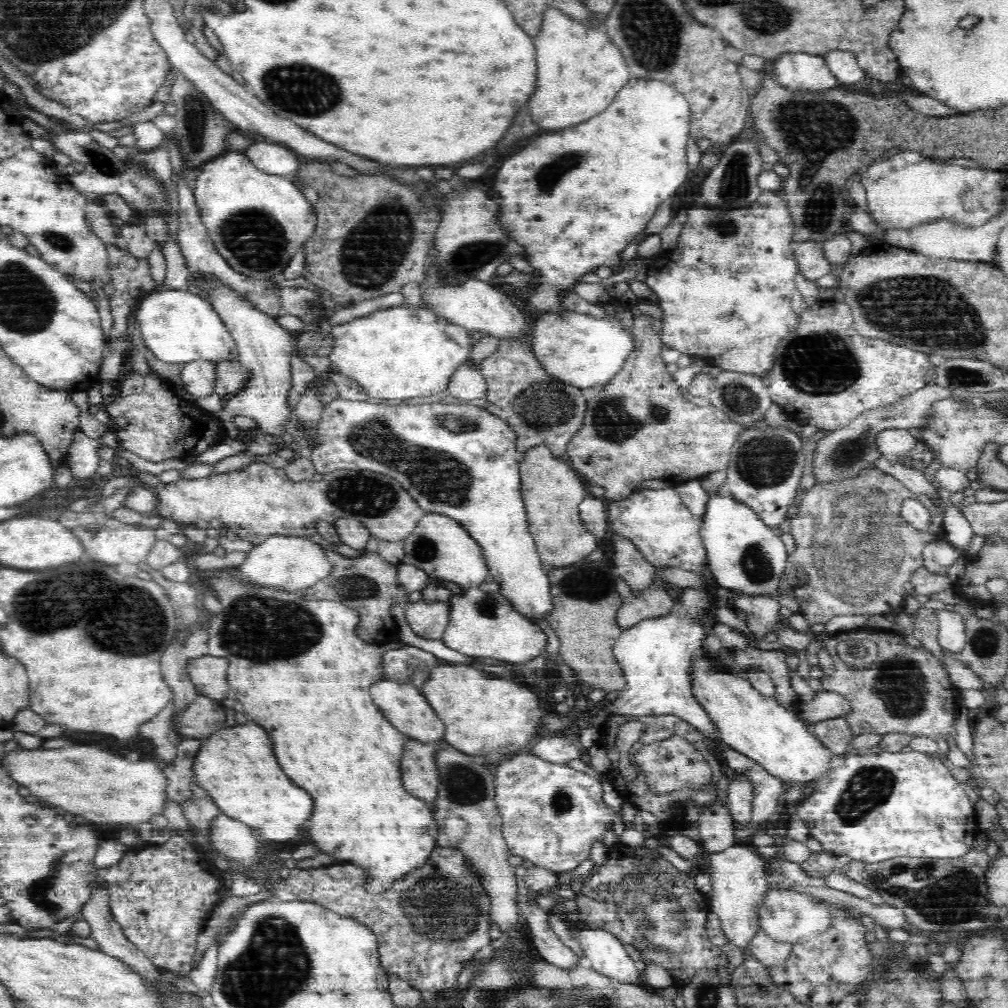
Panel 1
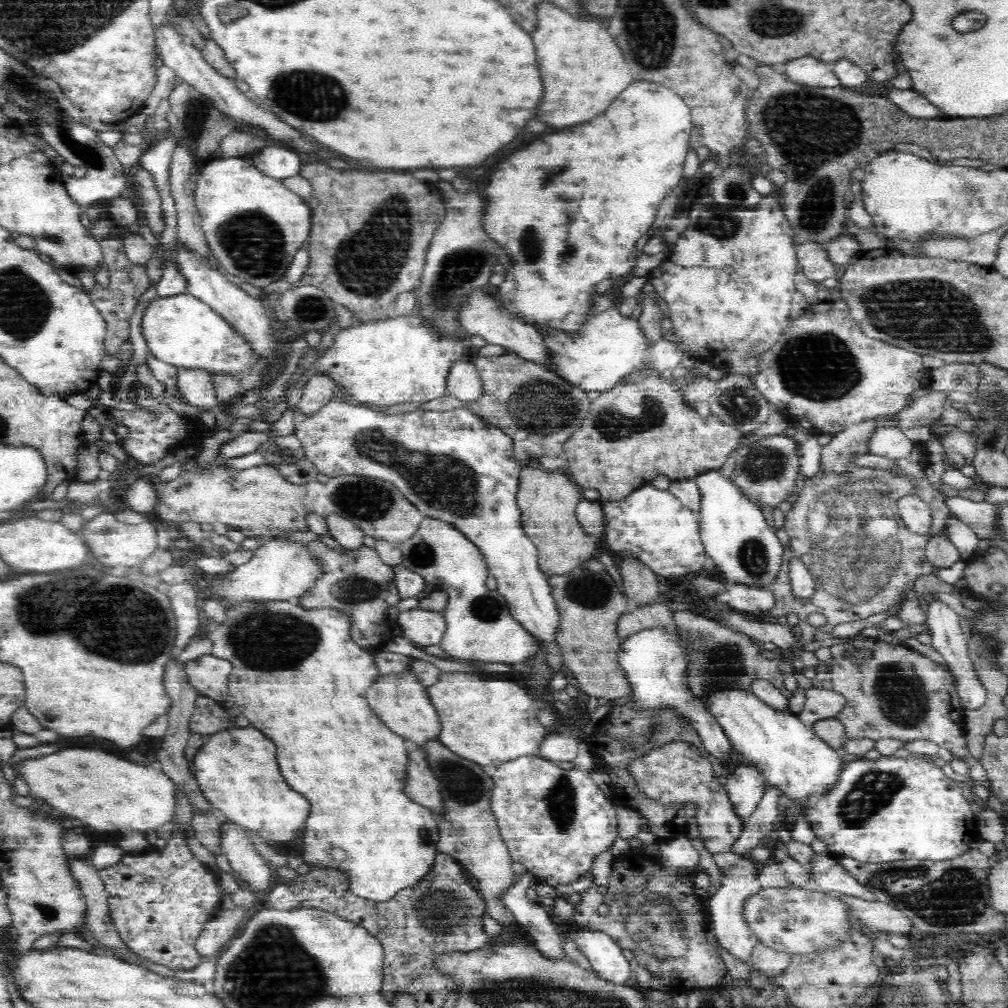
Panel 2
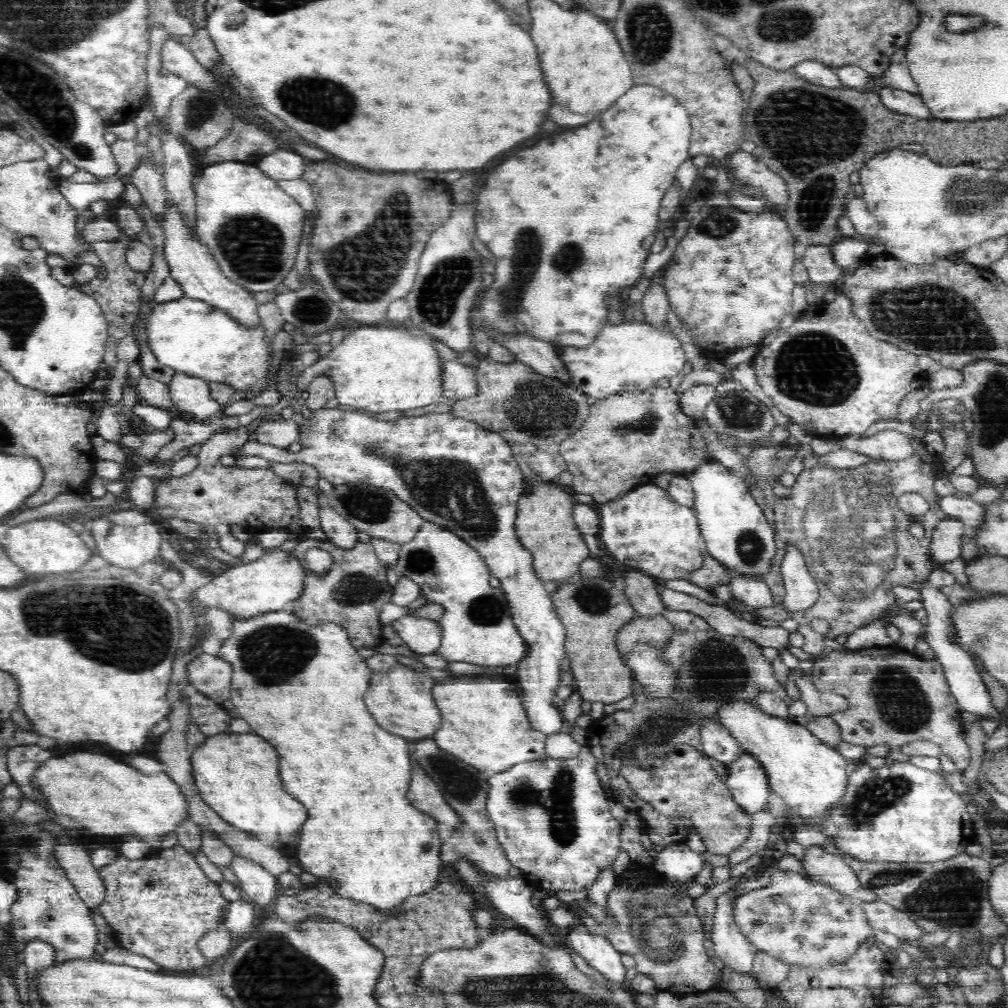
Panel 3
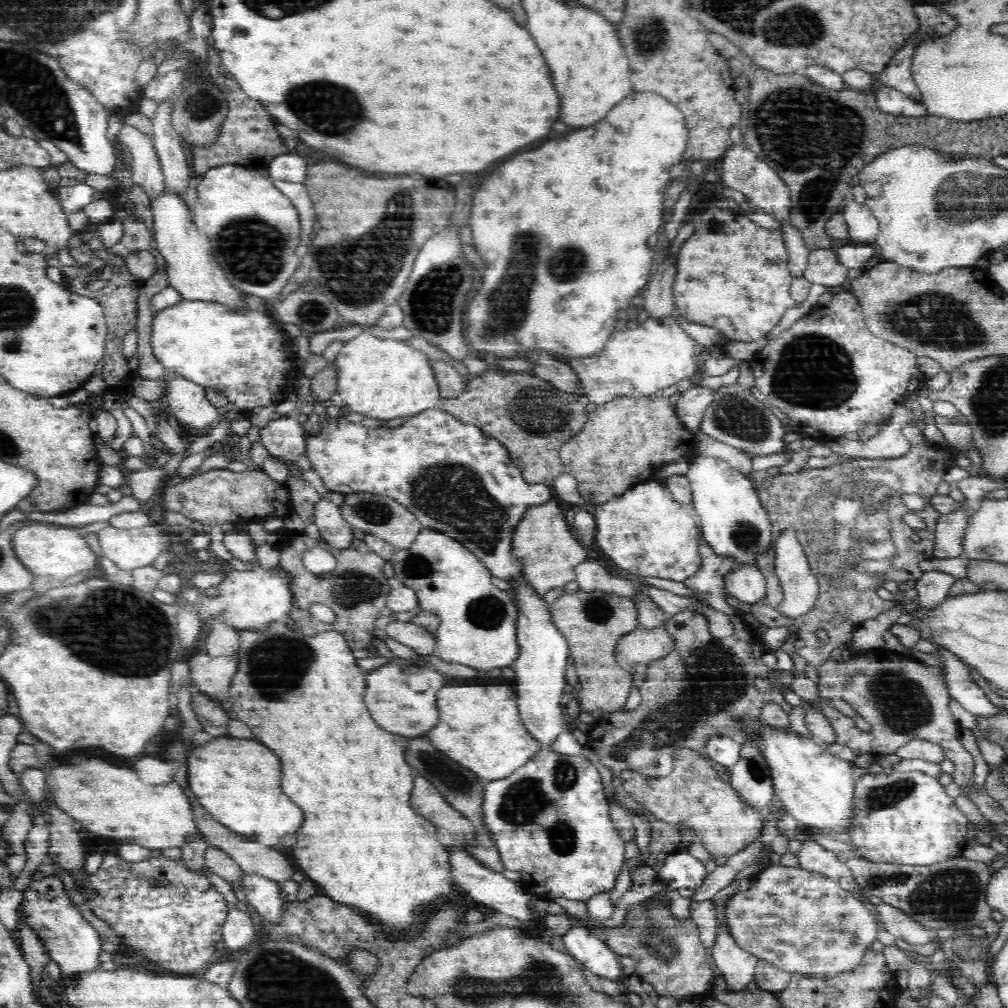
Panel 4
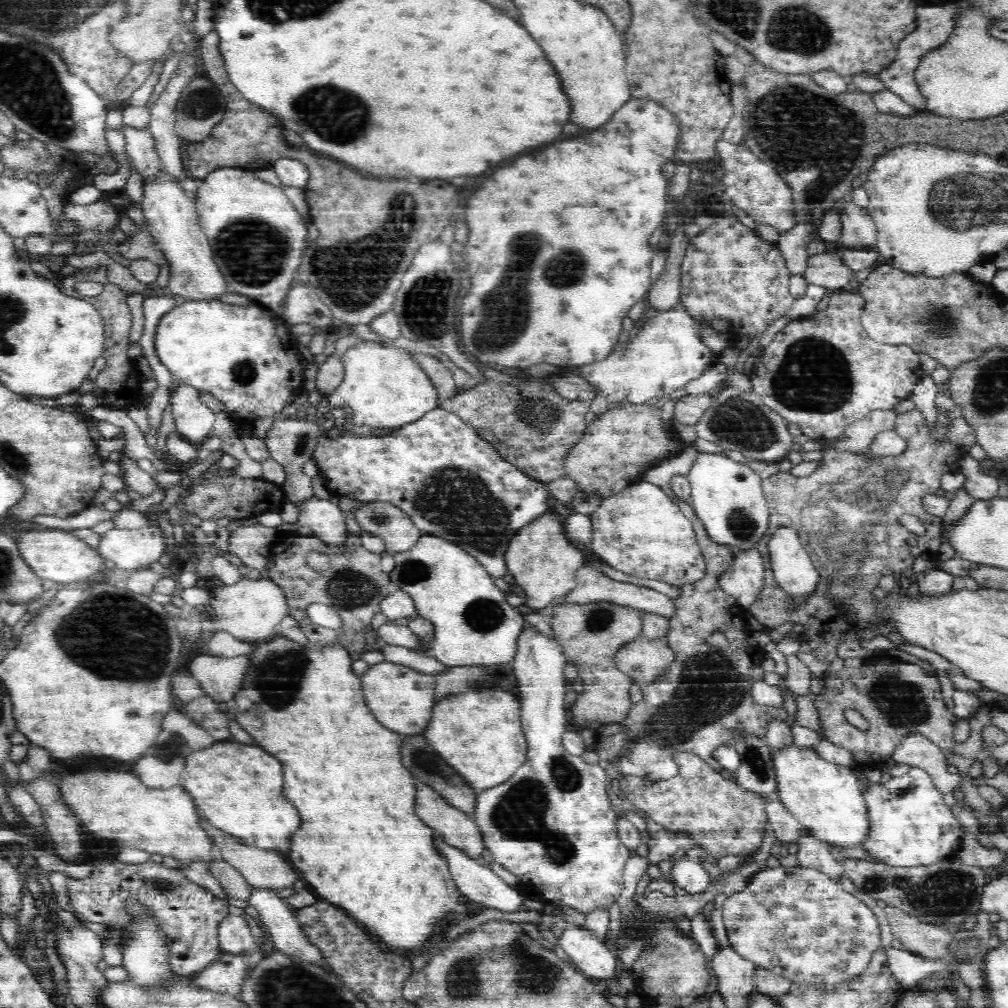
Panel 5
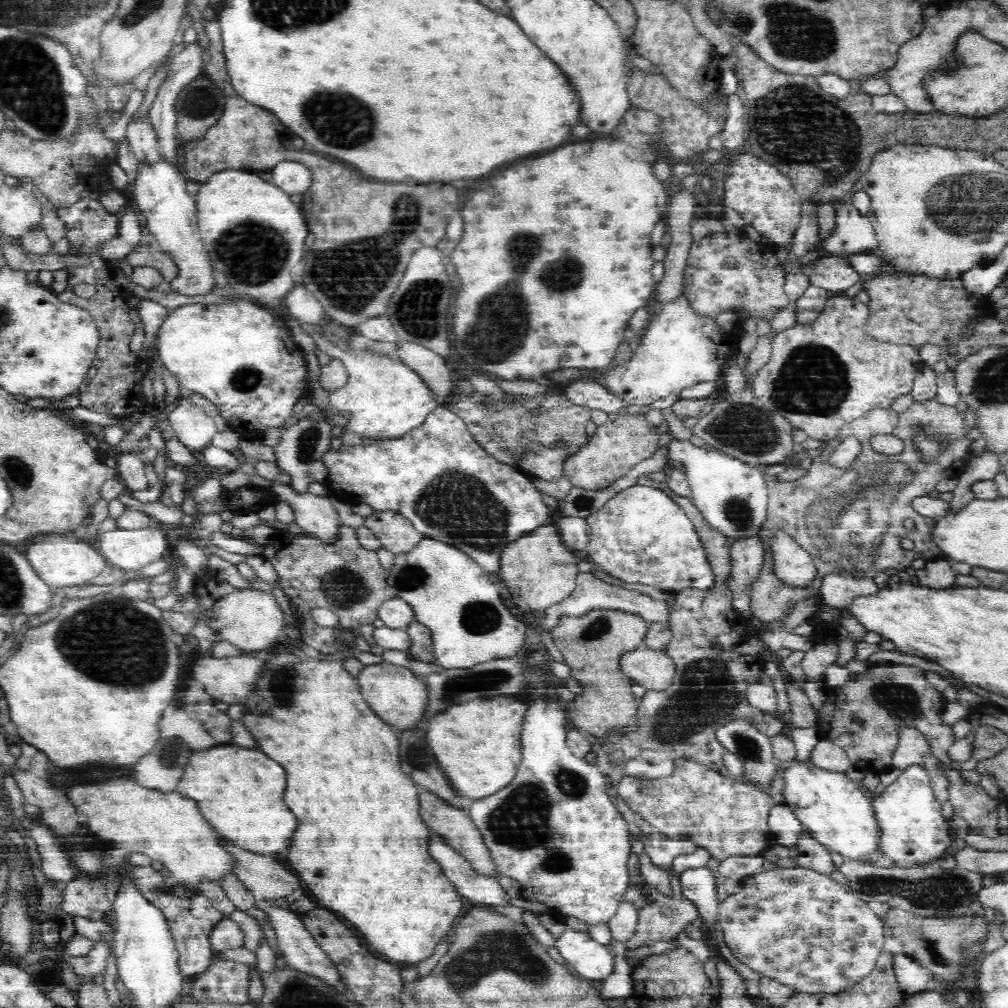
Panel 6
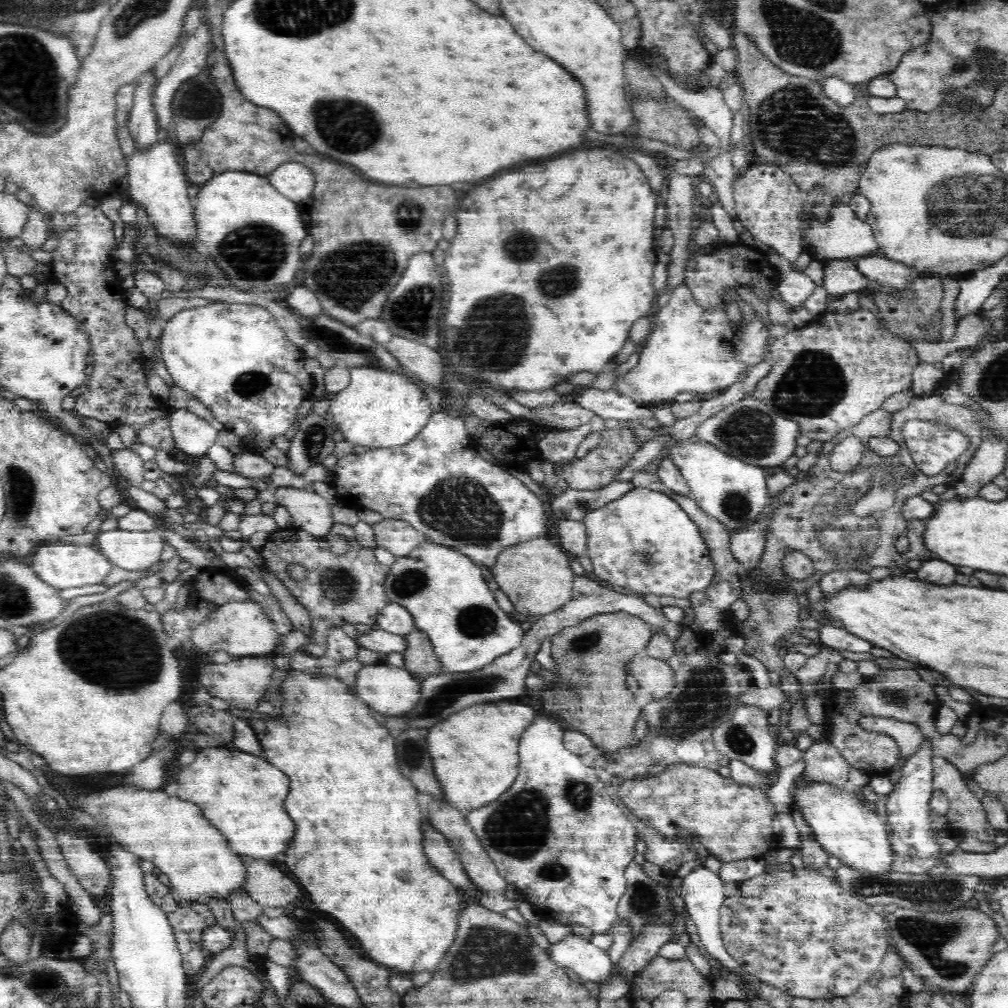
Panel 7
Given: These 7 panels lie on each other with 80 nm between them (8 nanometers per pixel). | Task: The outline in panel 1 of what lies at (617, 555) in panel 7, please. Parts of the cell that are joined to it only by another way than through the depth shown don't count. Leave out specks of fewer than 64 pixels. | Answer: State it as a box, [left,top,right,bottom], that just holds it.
[608,486,707,570]

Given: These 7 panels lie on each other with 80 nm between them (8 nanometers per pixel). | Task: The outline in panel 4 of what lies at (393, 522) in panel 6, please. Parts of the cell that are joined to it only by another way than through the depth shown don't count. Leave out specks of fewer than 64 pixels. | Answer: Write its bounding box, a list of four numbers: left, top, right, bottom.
[337,492,423,549]

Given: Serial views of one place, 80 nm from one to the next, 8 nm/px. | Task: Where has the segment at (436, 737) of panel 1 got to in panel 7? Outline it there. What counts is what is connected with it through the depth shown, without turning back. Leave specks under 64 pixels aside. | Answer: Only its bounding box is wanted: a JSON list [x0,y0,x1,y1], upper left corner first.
[355,662,422,719]

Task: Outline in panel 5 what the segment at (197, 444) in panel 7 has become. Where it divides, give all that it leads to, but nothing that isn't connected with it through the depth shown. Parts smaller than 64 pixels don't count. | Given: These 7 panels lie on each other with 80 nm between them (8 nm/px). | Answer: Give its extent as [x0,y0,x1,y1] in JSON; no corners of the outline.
[170,383,216,443]

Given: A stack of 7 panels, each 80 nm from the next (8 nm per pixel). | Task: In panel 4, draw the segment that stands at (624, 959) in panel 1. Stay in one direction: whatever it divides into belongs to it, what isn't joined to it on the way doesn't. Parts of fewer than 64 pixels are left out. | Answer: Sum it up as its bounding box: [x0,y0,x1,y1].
[562,927,625,981]

